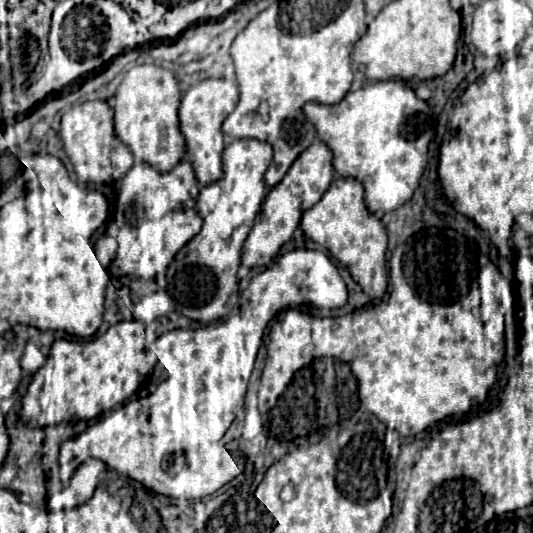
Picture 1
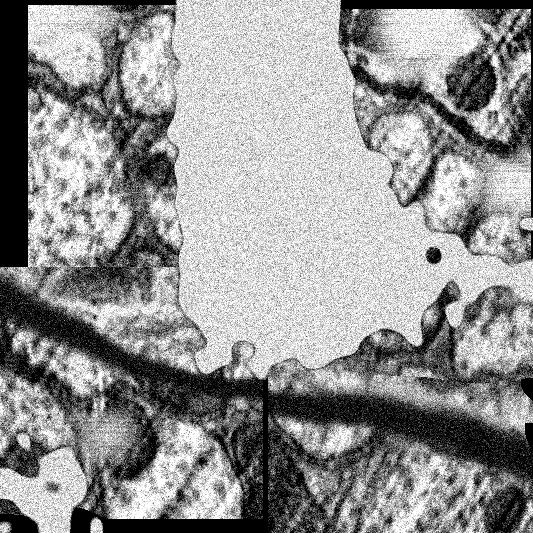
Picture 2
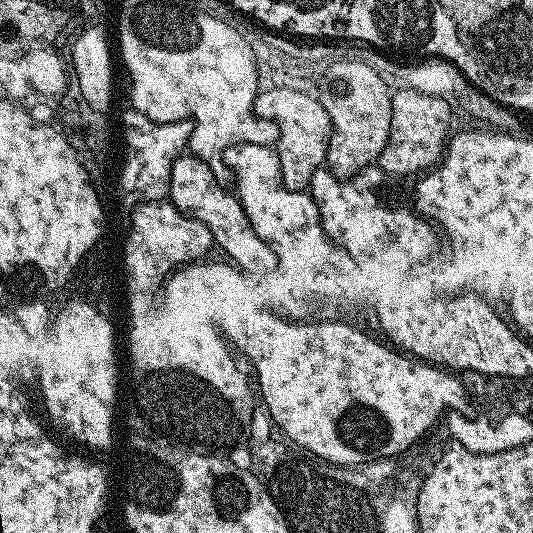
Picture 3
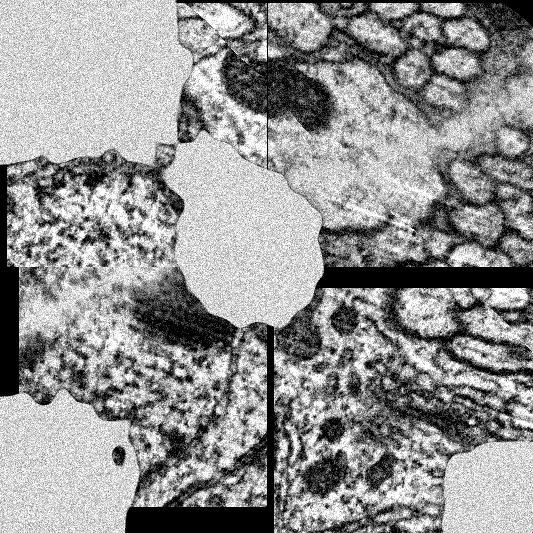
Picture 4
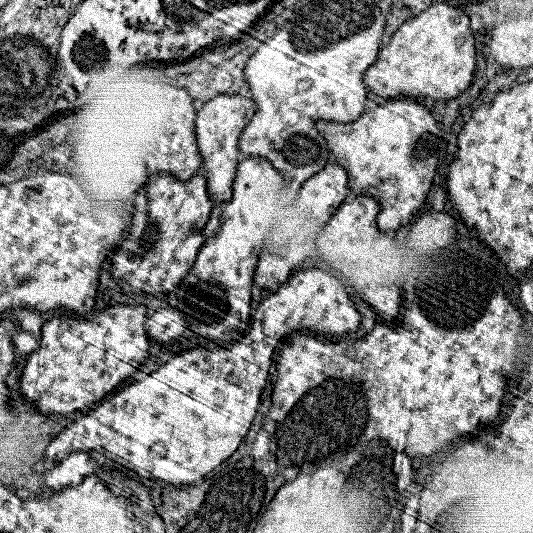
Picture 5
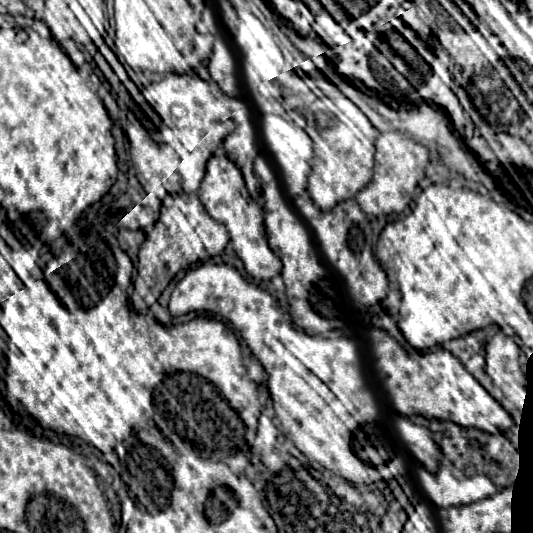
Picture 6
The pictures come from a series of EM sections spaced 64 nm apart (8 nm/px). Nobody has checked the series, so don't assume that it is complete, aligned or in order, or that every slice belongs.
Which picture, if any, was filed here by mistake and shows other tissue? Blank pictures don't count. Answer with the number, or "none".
4

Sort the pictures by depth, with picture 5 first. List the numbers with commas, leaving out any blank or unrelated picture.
5, 2, 1, 6, 3

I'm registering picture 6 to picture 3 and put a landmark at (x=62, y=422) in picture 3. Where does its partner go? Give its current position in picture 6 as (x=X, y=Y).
(x=17, y=392)

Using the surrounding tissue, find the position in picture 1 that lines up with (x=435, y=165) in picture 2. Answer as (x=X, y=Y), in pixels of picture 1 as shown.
(x=112, y=117)

